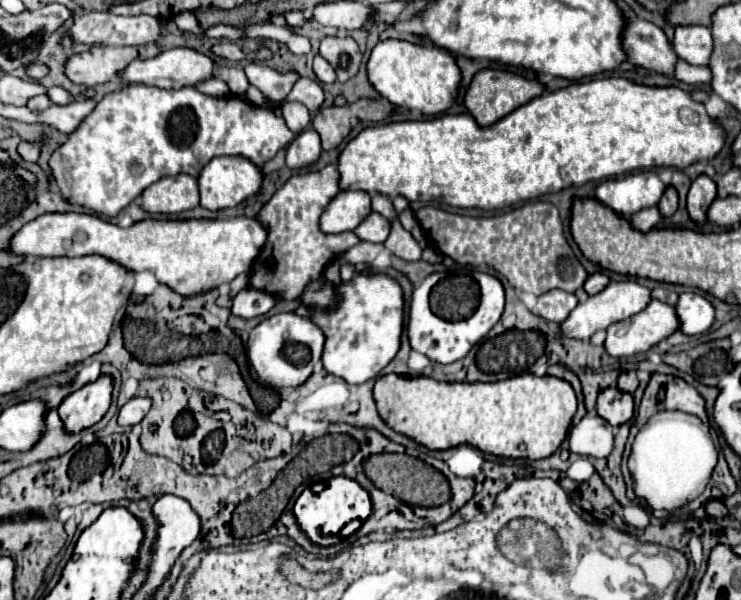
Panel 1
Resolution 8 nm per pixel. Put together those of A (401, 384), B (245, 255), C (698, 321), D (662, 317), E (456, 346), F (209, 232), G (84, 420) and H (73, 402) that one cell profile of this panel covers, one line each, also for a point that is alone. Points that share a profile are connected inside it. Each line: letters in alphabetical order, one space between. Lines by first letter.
A
B F
C
D
E
G H

